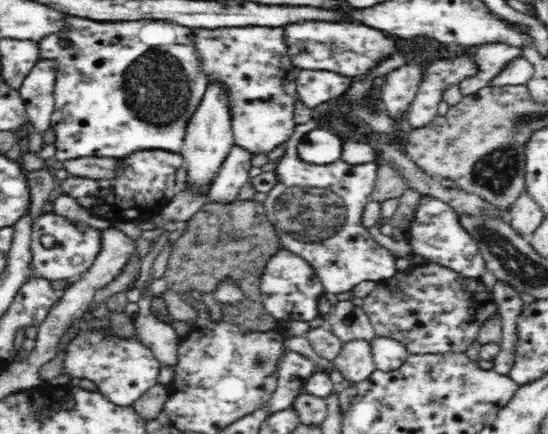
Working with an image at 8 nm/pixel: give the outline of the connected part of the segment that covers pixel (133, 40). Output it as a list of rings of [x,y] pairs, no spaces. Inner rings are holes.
[[[68,16],[64,19],[66,25],[64,29],[58,33],[52,33],[49,37],[44,37],[40,43],[40,60],[56,60],[56,85],[54,85],[55,109],[52,113],[50,124],[52,131],[56,135],[54,141],[55,157],[62,162],[67,159],[76,159],[79,157],[99,157],[99,158],[116,158],[120,159],[129,156],[134,152],[142,152],[144,150],[164,150],[172,153],[180,154],[184,143],[185,131],[190,122],[192,115],[200,106],[203,95],[209,87],[208,78],[202,70],[200,58],[196,54],[196,35],[192,28],[184,27],[169,21],[92,21],[86,18],[76,16]],[[68,40],[72,45],[70,47],[62,47],[60,42]]]

